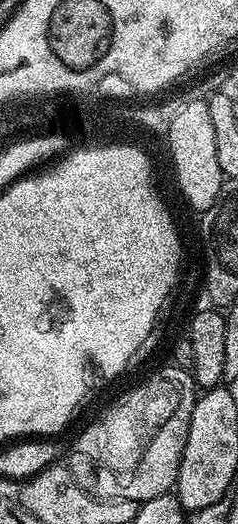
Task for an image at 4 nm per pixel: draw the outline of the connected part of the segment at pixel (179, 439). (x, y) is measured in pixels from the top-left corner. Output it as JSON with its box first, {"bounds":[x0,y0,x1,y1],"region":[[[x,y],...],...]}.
{"bounds":[94,364,195,504],"region":[[[173,364],[173,378],[181,382],[181,402],[178,406],[178,414],[166,423],[166,429],[161,430],[153,445],[149,446],[148,454],[138,467],[137,475],[133,479],[113,479],[100,475],[94,483],[94,493],[98,498],[122,498],[123,500],[135,500],[138,504],[151,500],[155,496],[163,496],[170,493],[176,487],[177,473],[179,472],[179,460],[183,456],[183,448],[187,444],[187,428],[191,428],[191,412],[195,401],[195,383],[190,371],[182,370],[180,366]]]}

